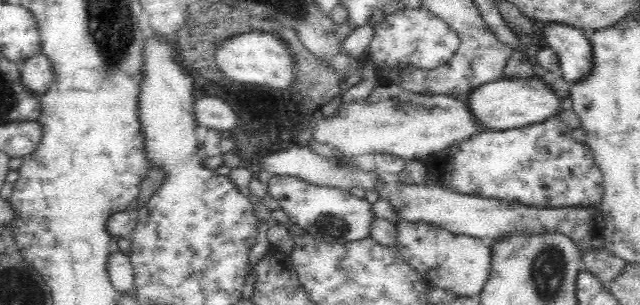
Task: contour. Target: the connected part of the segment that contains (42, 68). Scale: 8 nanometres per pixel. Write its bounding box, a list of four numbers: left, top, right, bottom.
[19,52,53,96]

